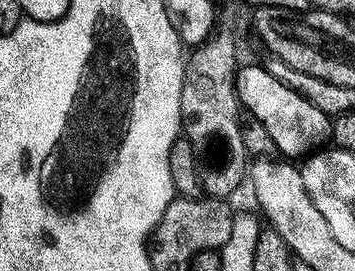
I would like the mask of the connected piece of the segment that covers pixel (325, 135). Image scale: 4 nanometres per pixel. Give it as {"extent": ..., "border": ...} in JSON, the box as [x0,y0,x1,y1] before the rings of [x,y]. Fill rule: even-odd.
{"extent":[236,65,333,159],"border":[[[257,65],[257,66],[256,66]],[[262,65],[244,66],[237,72],[236,92],[241,106],[256,117],[279,151],[288,159],[315,154],[331,140],[333,122],[320,109],[278,79],[270,75]]]}

